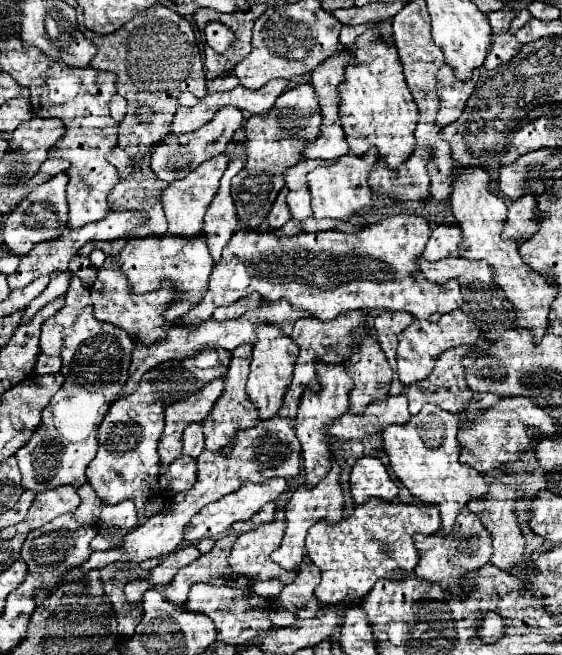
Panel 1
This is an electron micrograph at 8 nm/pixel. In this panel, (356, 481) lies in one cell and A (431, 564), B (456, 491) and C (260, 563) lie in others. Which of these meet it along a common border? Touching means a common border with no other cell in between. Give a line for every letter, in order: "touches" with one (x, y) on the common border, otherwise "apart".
A: apart
B: touches (394, 477)
C: apart

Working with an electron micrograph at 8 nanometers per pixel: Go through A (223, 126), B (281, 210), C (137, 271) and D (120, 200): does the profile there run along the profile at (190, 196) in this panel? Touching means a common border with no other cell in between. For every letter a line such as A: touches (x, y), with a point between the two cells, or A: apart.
A: touches (197, 166)
B: apart
C: touches (183, 236)
D: touches (160, 202)

